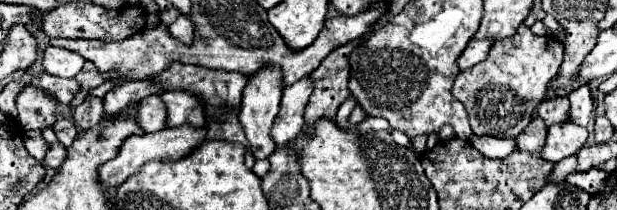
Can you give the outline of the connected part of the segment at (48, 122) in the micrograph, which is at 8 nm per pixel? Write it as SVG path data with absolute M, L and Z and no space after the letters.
M28 85L16 101L18 107L18 123L26 131L42 131L56 123L56 107L58 101L44 93L42 89Z

